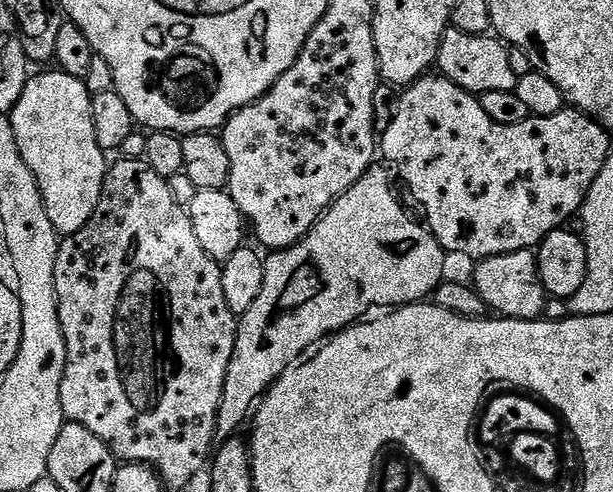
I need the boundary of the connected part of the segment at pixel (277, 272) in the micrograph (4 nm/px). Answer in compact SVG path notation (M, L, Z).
M380 166L369 167L367 173L363 173L363 177L359 177L359 181L351 185L351 189L347 189L347 193L340 195L324 211L321 220L298 243L282 251L274 251L265 259L263 289L259 289L255 305L251 305L251 309L240 316L237 325L233 360L227 369L227 381L223 385L223 397L219 401L218 440L234 438L241 422L250 418L251 408L264 396L269 386L290 365L296 364L306 352L316 348L326 337L352 327L378 309L396 309L407 303L428 300L446 278L445 248L439 245L428 226L420 222L417 224L405 212L404 205L393 192L394 180L390 172Z

